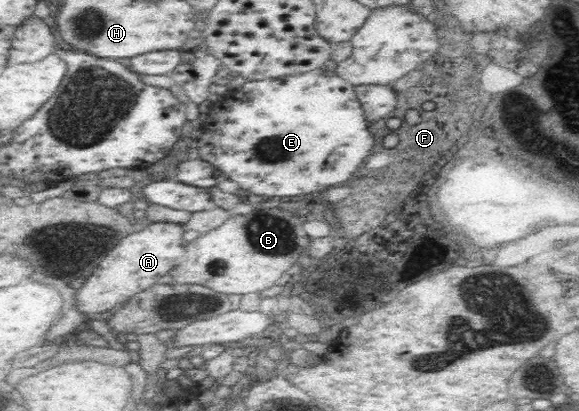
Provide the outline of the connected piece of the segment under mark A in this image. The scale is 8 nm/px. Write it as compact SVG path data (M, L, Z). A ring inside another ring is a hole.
M148 224L144 230L124 236L96 266L94 274L86 278L82 288L76 292L76 312L82 314L102 314L115 312L125 304L131 296L156 285L168 281L170 270L180 264L178 248L182 248L181 224Z

